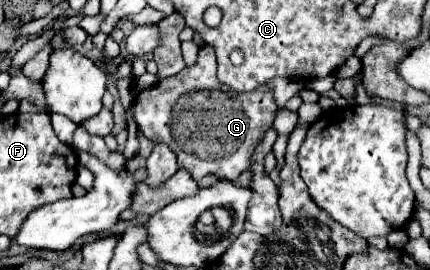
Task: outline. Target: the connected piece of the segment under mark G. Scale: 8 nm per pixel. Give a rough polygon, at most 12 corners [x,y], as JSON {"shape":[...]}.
{"shape":[[204,46],[140,92],[134,118],[196,182],[238,178],[278,112],[234,96]]}

